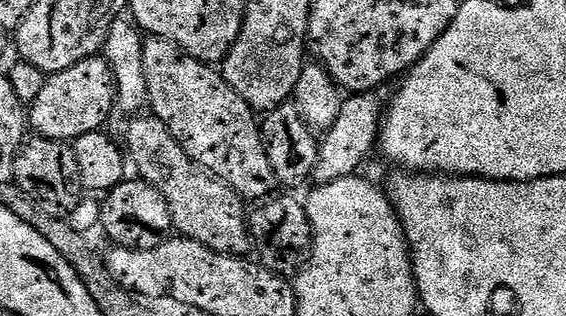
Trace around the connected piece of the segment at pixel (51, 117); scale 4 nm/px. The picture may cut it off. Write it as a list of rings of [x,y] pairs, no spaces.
[[[100,54],[83,59],[69,69],[50,74],[45,84],[39,90],[39,95],[27,107],[27,127],[34,136],[43,139],[59,139],[72,141],[83,137],[83,133],[102,130],[109,119],[109,114],[115,111],[117,97],[117,83],[113,79],[113,70]]]

